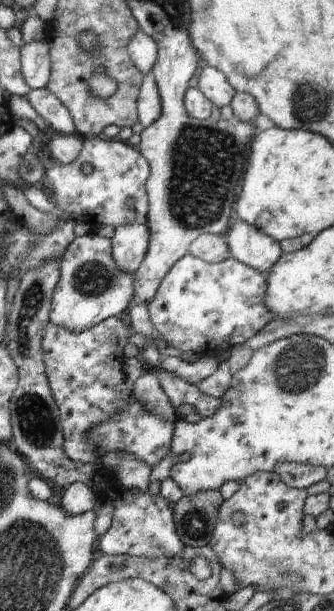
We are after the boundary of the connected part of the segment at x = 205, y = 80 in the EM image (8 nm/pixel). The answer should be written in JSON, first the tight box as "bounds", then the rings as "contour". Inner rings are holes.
{"bounds":[196,65,236,108],"contour":[[[203,65],[202,73],[199,74],[199,84],[196,87],[204,94],[204,97],[218,108],[230,105],[236,91],[226,76],[220,70],[208,65]]]}

